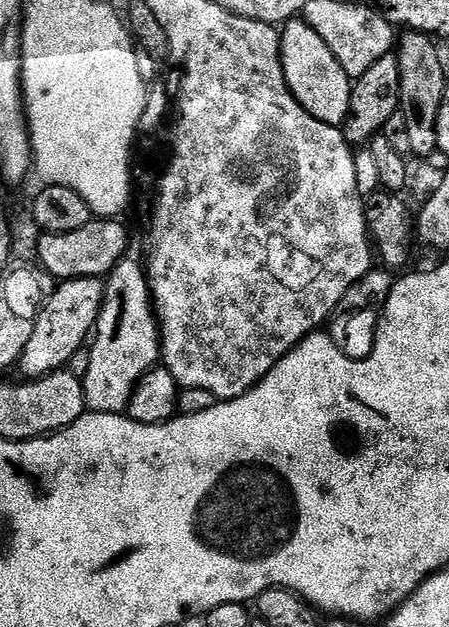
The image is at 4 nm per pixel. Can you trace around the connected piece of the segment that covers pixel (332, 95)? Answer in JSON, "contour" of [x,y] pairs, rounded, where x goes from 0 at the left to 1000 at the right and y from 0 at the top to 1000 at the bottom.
{"contour":[[[673,29],[628,40],[621,85],[630,94],[630,116],[644,144],[670,171],[715,195],[762,201],[777,182],[786,128],[768,118],[768,112],[759,112],[759,102],[751,99],[733,73],[724,73],[715,57],[697,48],[697,41],[688,41]]]}

